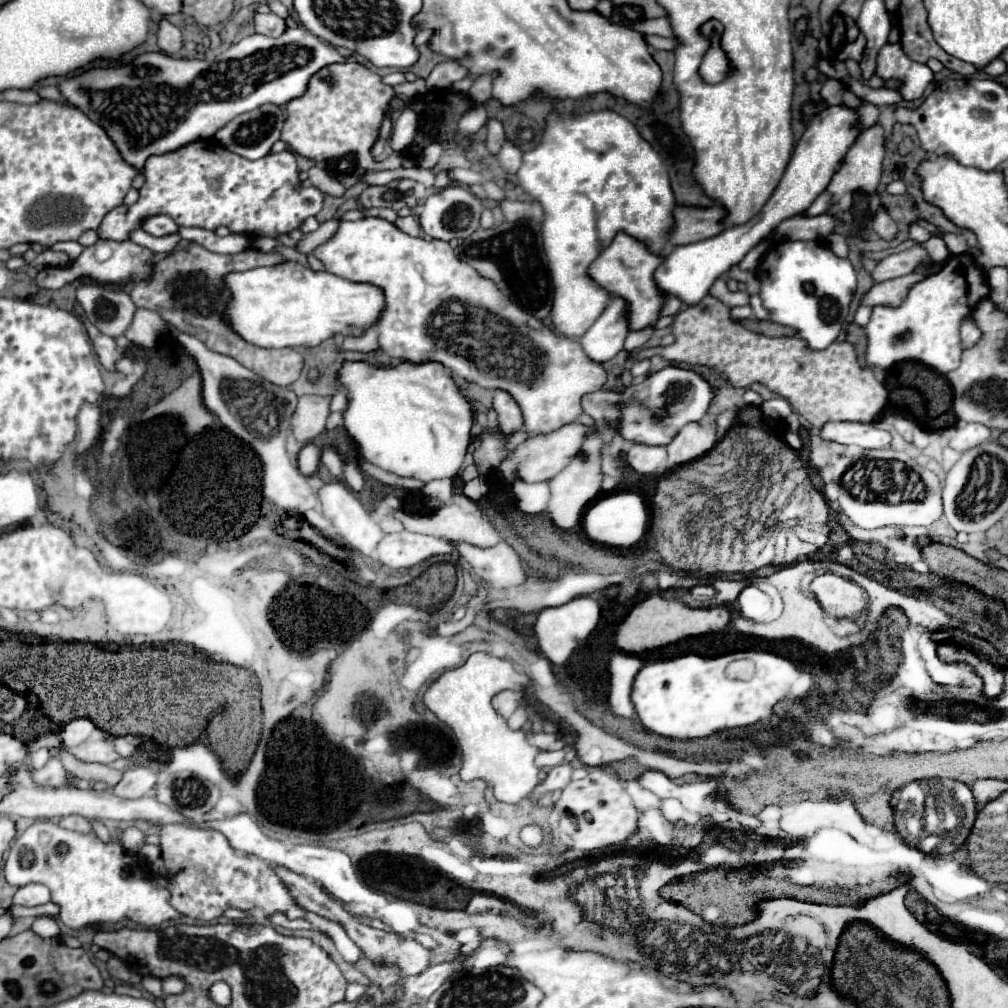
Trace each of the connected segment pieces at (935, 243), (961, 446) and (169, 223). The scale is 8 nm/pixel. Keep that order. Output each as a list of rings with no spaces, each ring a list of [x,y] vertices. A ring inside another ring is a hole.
[[[932,237],[932,239],[928,239],[928,241],[922,243],[922,245],[926,247],[926,251],[930,253],[930,257],[932,257],[936,263],[944,263],[944,259],[948,257],[948,249],[946,249],[944,239]]]
[[[968,423],[964,429],[960,429],[952,439],[950,447],[956,451],[966,451],[970,447],[976,447],[990,439],[990,429],[982,423]]]
[[[154,215],[154,217],[146,217],[146,221],[142,221],[142,229],[148,231],[150,235],[162,237],[162,235],[168,235],[168,233],[176,233],[178,225],[170,217]]]

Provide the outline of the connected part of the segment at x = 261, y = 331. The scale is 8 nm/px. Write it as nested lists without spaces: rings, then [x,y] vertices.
[[[294,261],[230,273],[226,285],[232,291],[226,319],[242,339],[258,347],[318,347],[334,335],[362,337],[386,307],[386,297],[376,285],[312,271]]]

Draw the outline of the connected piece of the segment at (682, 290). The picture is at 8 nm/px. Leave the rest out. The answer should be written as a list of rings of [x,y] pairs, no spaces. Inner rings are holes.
[[[834,105],[818,113],[812,119],[812,123],[806,127],[776,191],[760,209],[760,213],[742,225],[726,227],[718,237],[674,247],[654,273],[654,283],[660,289],[660,293],[664,297],[680,299],[686,307],[698,305],[698,301],[702,301],[702,297],[708,295],[712,283],[720,275],[724,275],[732,265],[738,265],[744,259],[744,255],[760,241],[764,241],[784,219],[794,217],[804,209],[808,209],[810,203],[828,187],[832,175],[836,173],[838,165],[846,157],[848,149],[852,147],[858,135],[858,129],[854,129],[856,119],[858,113],[846,105]]]

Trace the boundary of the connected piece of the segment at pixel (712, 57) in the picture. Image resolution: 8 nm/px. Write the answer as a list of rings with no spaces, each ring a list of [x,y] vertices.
[[[718,37],[712,39],[712,47],[706,53],[702,65],[700,65],[700,73],[708,83],[718,83],[728,75],[728,57],[724,55],[724,51],[718,47]]]

